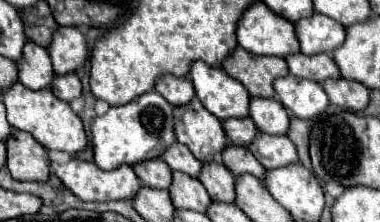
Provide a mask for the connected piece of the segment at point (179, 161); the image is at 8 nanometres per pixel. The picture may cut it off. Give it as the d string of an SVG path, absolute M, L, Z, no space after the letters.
M175 142L175 146L171 146L171 150L167 150L167 154L163 154L161 160L167 162L171 170L179 170L195 178L201 172L201 162L191 154L191 150L187 150L187 146L179 142Z

